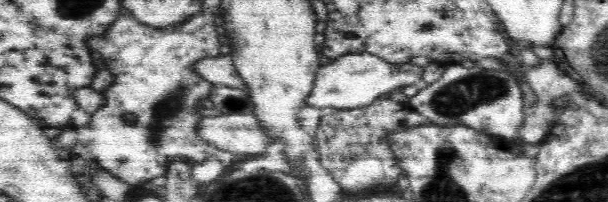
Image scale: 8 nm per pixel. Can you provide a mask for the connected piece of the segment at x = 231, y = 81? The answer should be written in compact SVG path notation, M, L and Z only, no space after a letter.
M231 54L198 60L193 65L193 70L213 86L225 85L231 88L243 88L244 80L237 74Z

